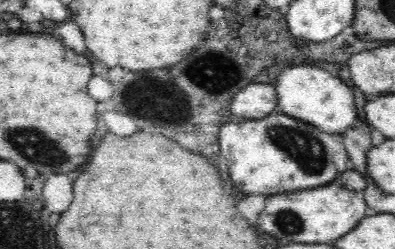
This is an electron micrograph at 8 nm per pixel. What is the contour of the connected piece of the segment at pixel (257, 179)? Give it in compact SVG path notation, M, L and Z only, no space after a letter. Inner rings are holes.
M272 112L262 119L234 119L219 129L218 153L228 166L228 175L240 191L250 195L276 195L296 190L312 189L333 182L342 172L350 169L349 155L343 144L343 136L329 134L282 112Z

